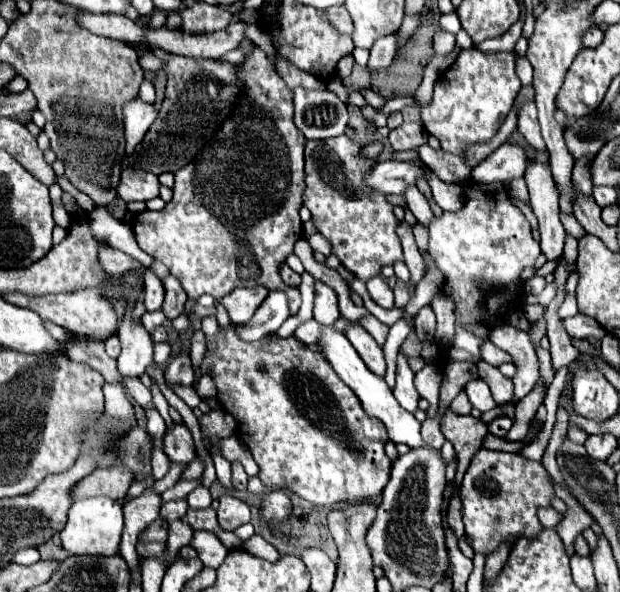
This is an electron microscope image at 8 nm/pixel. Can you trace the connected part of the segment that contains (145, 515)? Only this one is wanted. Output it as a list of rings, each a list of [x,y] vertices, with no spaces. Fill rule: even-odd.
[[[147,488],[141,496],[129,500],[123,506],[125,530],[123,530],[119,552],[125,558],[125,562],[131,566],[131,574],[135,572],[135,568],[139,564],[139,554],[135,550],[137,536],[143,528],[147,528],[159,516],[159,508],[161,508],[161,496],[157,496],[151,488]],[[147,492],[151,492],[151,494],[147,494]]]

